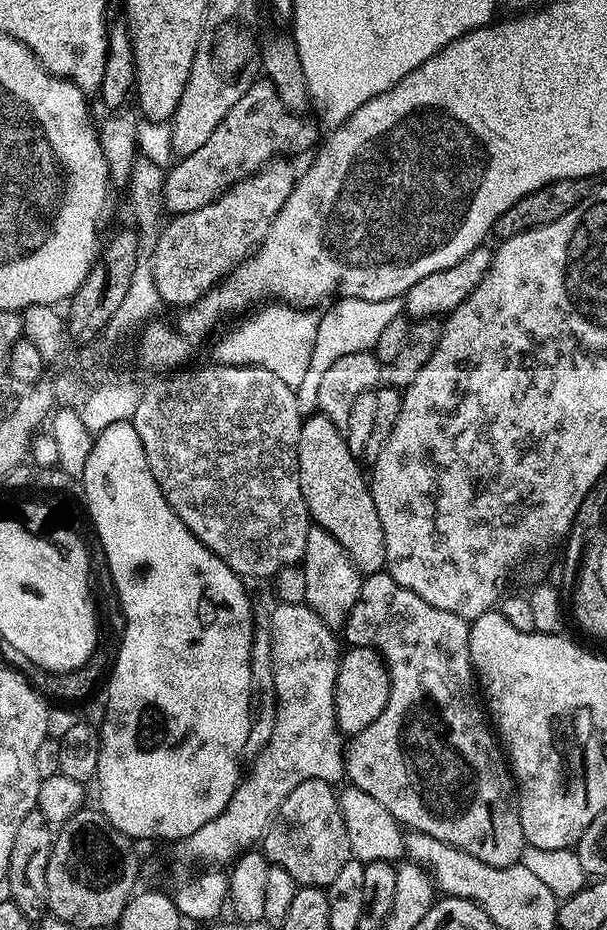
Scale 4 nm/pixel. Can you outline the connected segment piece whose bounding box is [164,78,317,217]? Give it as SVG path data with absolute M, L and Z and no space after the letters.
M255 80L246 94L242 94L242 98L238 98L238 102L234 102L231 110L218 122L214 134L210 134L202 146L181 155L167 169L164 212L178 217L202 210L202 206L210 206L210 202L217 200L223 192L239 180L260 171L271 160L292 154L288 152L304 152L312 143L315 145L317 125L302 124L299 120L297 115L289 112L271 80Z

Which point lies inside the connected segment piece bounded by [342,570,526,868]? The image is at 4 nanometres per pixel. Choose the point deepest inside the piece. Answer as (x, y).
(430, 758)

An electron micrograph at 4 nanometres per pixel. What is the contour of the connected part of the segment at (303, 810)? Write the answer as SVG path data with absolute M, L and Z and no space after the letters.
M311 780L302 782L302 786L294 786L264 831L262 851L268 863L286 870L297 885L306 888L327 889L328 884L334 882L338 870L353 859L340 813L338 792L332 788L335 787L326 780Z

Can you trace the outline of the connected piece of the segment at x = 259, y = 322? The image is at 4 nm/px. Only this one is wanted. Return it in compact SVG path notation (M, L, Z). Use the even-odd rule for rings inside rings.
M268 302L260 307L248 314L253 314L253 316L245 315L243 317L245 320L237 328L230 329L213 346L211 359L218 364L233 364L234 366L250 364L254 368L265 368L270 370L270 374L278 374L278 378L282 378L282 382L286 382L286 386L290 386L294 390L300 390L300 387L304 384L304 379L310 376L312 367L310 354L314 350L314 338L320 335L320 316L315 311L279 302Z

